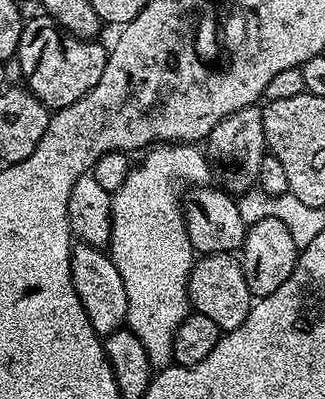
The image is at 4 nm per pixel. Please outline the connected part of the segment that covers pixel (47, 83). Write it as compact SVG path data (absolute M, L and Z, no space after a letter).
M47 16L30 19L24 23L24 31L20 37L20 46L16 49L16 58L20 62L20 70L24 73L26 88L37 98L42 105L48 107L49 111L55 112L82 100L102 80L102 72L108 63L108 50L100 43L100 40L85 40L75 38L60 29L53 18Z

